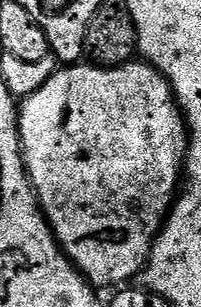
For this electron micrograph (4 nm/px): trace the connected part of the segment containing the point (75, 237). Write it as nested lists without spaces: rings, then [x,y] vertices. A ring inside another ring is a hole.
[[[145,61],[137,62],[123,63],[120,67],[69,65],[64,69],[58,69],[37,92],[27,96],[19,107],[21,150],[29,181],[33,185],[46,219],[49,220],[50,227],[53,228],[57,242],[61,244],[61,250],[73,260],[77,270],[89,280],[90,284],[98,288],[105,287],[108,283],[128,284],[125,282],[136,271],[140,272],[144,268],[147,262],[147,252],[153,246],[155,232],[178,190],[179,172],[183,167],[183,116],[176,99],[173,98],[173,90],[170,89],[169,83],[157,68],[150,67]]]

